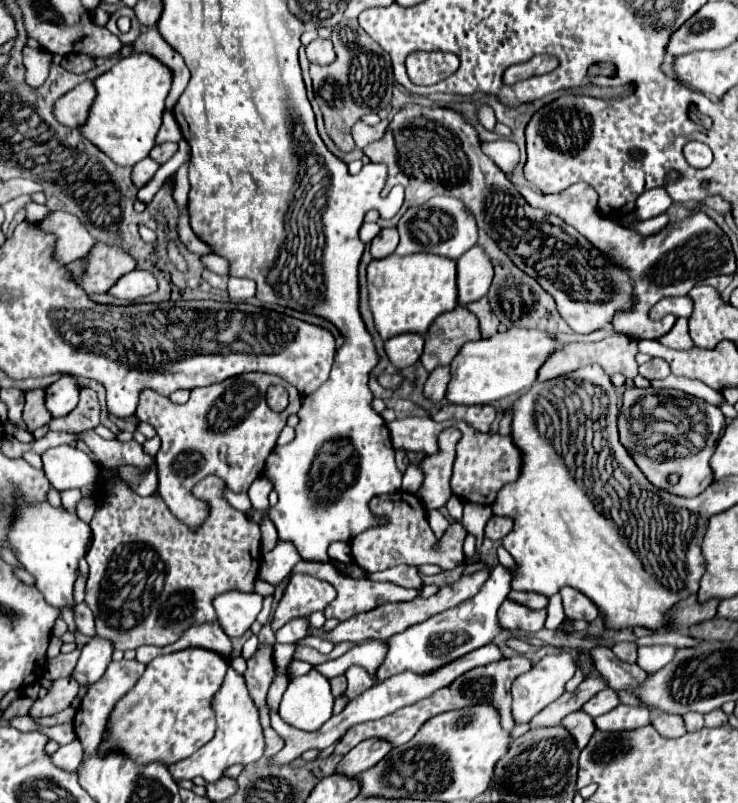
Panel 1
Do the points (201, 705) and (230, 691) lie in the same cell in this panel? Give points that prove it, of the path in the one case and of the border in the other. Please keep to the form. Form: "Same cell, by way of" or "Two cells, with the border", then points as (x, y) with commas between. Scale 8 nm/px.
Two cells, with the border (169, 767), (192, 756), (215, 737), (216, 712), (212, 707), (212, 701), (215, 694), (219, 691), (220, 685), (223, 685), (229, 664)

